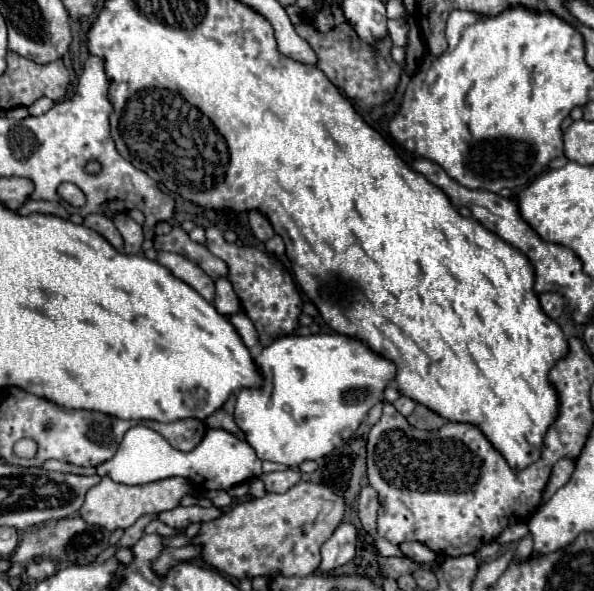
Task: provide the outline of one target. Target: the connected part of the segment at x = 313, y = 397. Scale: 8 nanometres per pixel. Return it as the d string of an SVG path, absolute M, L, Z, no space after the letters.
M337 333L275 339L275 343L263 347L261 355L255 357L255 365L263 375L263 385L257 389L245 387L235 393L233 419L259 459L287 467L299 467L307 459L315 461L329 455L337 445L343 445L357 431L367 411L381 401L385 385L395 377L391 361L375 355L361 341Z

